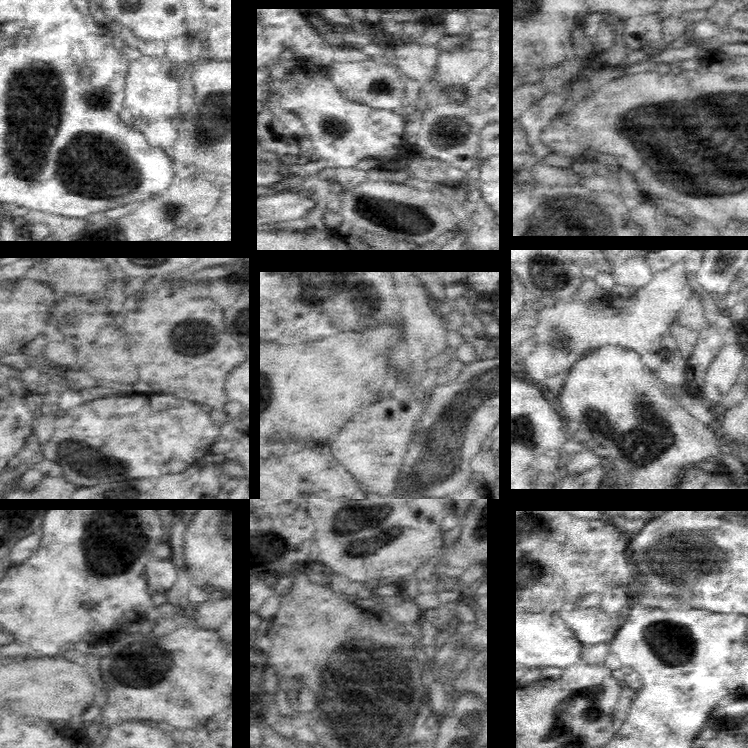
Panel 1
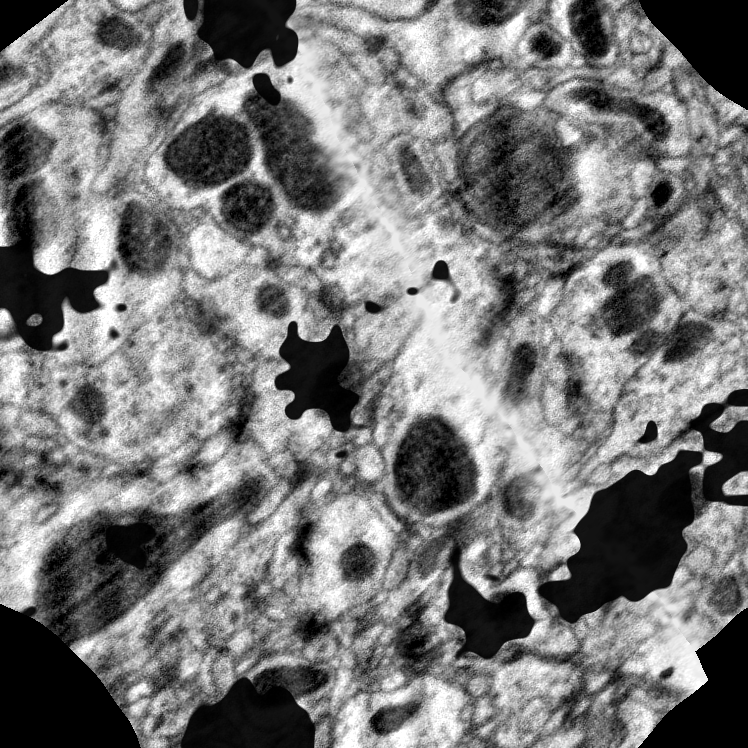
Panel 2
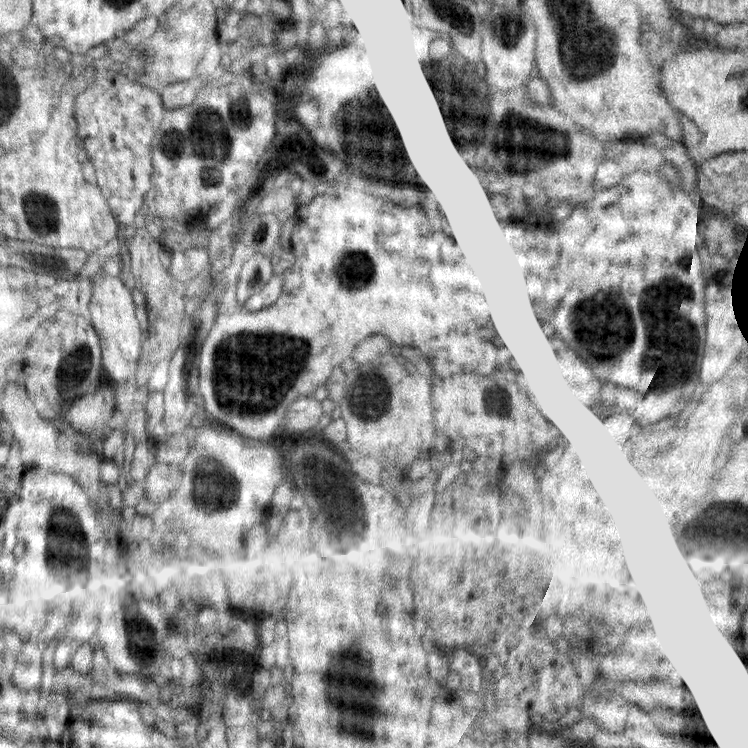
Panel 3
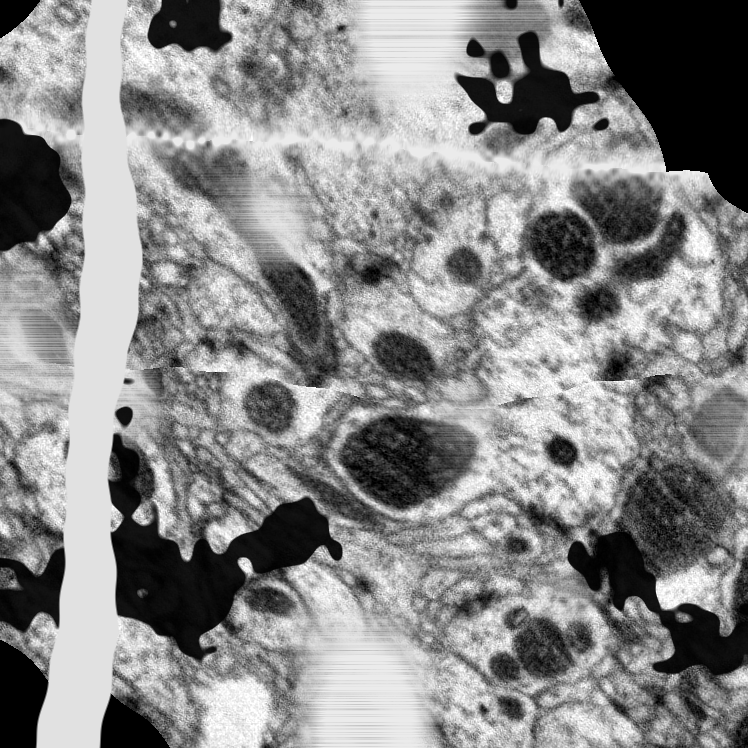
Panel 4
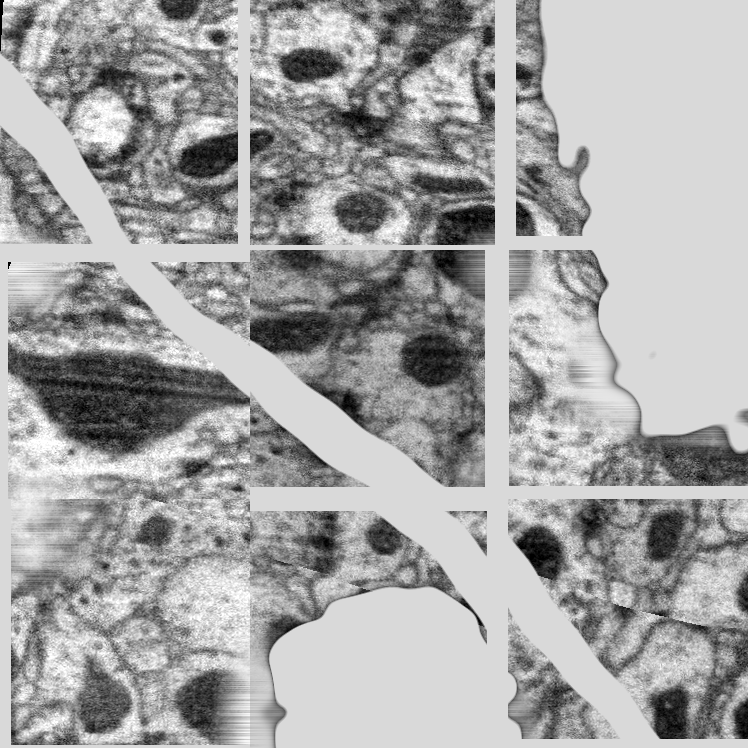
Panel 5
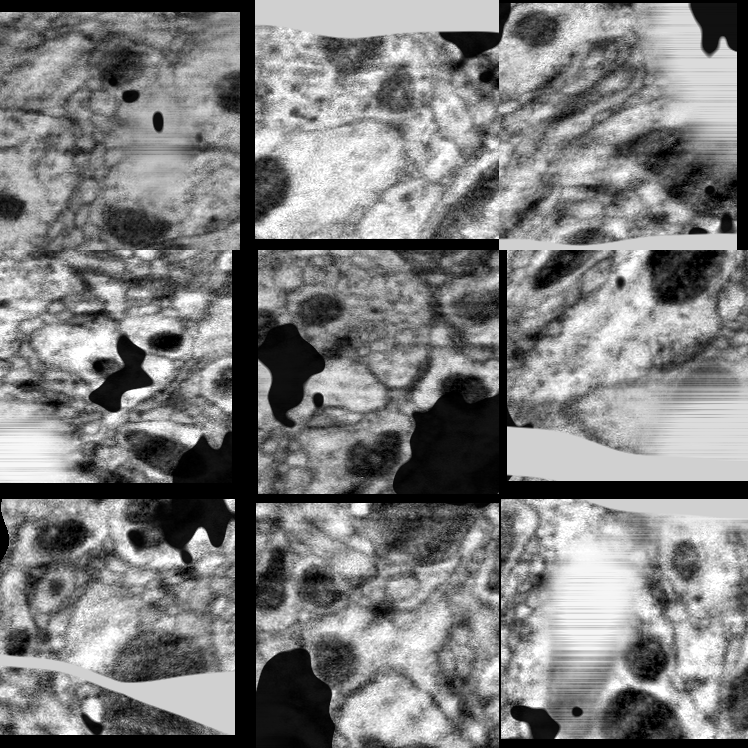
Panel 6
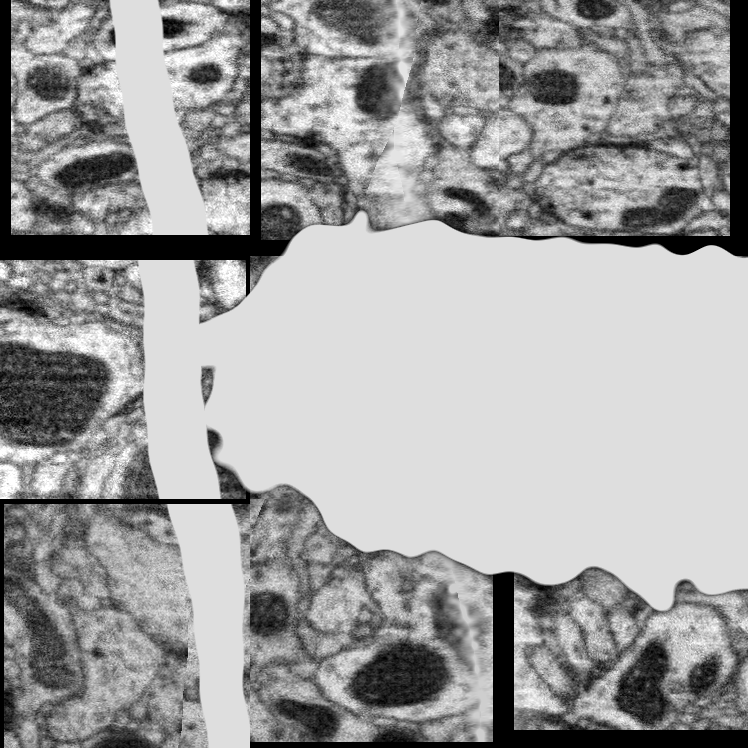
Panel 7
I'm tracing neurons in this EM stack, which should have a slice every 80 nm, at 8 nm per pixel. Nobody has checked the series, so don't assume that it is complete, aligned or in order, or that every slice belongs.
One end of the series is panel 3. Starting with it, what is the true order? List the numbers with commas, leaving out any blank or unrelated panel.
3, 4, 5, 2, 6, 1, 7

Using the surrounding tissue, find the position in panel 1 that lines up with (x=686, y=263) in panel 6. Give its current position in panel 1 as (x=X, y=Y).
(x=112, y=546)

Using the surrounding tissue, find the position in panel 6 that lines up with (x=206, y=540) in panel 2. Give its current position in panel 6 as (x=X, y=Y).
(x=634, y=127)

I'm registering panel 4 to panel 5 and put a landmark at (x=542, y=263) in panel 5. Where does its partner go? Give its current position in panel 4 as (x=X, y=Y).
(x=461, y=489)

